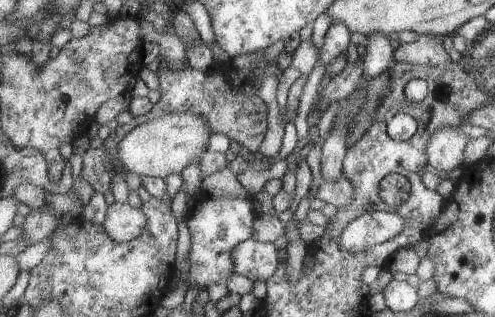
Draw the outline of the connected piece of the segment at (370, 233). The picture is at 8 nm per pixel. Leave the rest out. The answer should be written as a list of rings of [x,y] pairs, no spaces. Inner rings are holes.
[[[372,211],[346,226],[340,236],[340,246],[348,252],[360,252],[385,243],[406,228],[406,218],[396,213]]]

